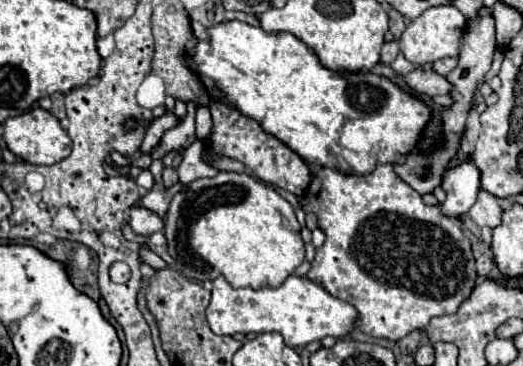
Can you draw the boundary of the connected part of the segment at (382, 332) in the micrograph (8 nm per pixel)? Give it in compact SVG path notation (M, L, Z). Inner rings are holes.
M378 164L374 172L370 174L364 174L364 176L358 176L358 174L342 174L334 168L322 168L318 170L314 176L312 176L312 182L310 186L306 188L306 194L302 196L302 208L304 212L312 212L318 216L318 228L326 234L326 240L320 248L316 248L316 258L312 262L312 268L308 272L308 278L316 284L322 284L322 288L326 292L330 292L334 298L340 298L348 304L352 304L356 310L358 310L358 322L356 326L370 334L370 336L376 336L376 338L386 338L386 340L400 340L404 338L406 334L410 334L412 330L420 330L424 328L434 316L444 316L444 314L454 314L458 310L458 306L470 296L478 276L476 276L476 264L474 264L474 256L472 256L472 250L470 250L470 242L468 238L464 236L462 228L446 218L438 206L426 206L420 198L420 194L416 190L412 190L406 182L402 182L390 164Z

